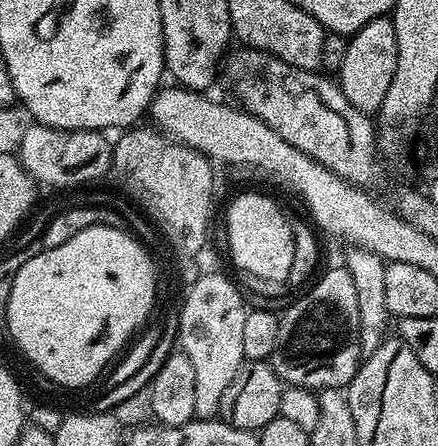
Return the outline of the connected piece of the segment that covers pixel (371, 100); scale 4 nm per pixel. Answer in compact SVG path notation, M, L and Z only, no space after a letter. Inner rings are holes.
M383 16L364 24L364 28L357 30L349 39L342 65L336 70L336 81L348 104L352 104L352 108L368 116L374 116L382 109L384 95L388 93L395 73L396 32L393 21Z

